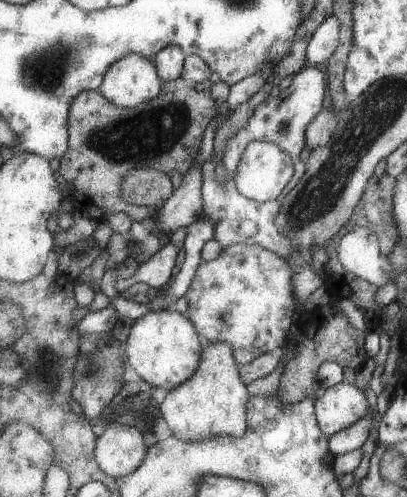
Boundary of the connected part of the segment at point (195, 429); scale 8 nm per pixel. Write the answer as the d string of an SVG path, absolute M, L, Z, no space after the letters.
M205 343L206 348L200 354L198 368L187 381L175 389L171 389L159 406L159 416L166 422L171 434L183 442L195 442L212 439L217 436L241 436L246 430L247 388L239 378L238 364L234 360L233 351L225 343Z

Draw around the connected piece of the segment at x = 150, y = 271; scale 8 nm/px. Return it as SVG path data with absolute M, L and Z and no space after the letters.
M167 242L145 263L140 264L132 277L118 278L114 285L116 292L121 294L137 283L145 283L155 289L163 287L172 278L171 268L175 264L178 250L179 248Z

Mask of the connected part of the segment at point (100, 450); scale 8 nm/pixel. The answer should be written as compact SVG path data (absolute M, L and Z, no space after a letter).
M110 422L101 434L97 434L94 457L98 467L116 479L134 471L145 457L146 450L137 426Z

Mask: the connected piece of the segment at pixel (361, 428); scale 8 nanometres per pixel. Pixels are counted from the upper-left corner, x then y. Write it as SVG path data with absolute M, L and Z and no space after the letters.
M366 415L359 421L349 425L346 429L328 437L327 448L329 454L337 456L347 451L359 450L365 442L369 428L371 428L372 415Z

